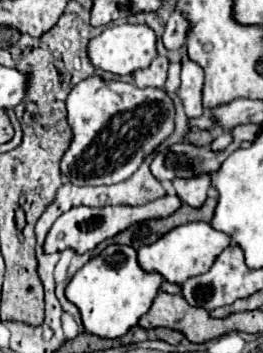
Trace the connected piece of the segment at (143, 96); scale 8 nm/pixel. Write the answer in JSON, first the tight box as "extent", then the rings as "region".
{"extent":[61,76,175,186],"region":[[[91,76],[79,82],[67,98],[73,142],[61,160],[63,176],[79,186],[117,184],[133,176],[143,158],[151,154],[171,132],[175,108],[161,88],[139,88],[121,80]]]}

